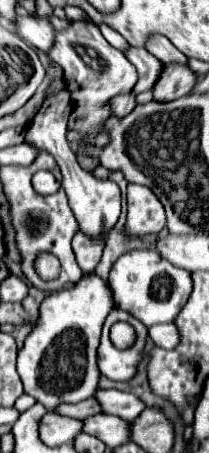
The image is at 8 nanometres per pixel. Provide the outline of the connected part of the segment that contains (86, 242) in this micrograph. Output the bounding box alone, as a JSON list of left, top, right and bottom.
[72,230,106,272]

